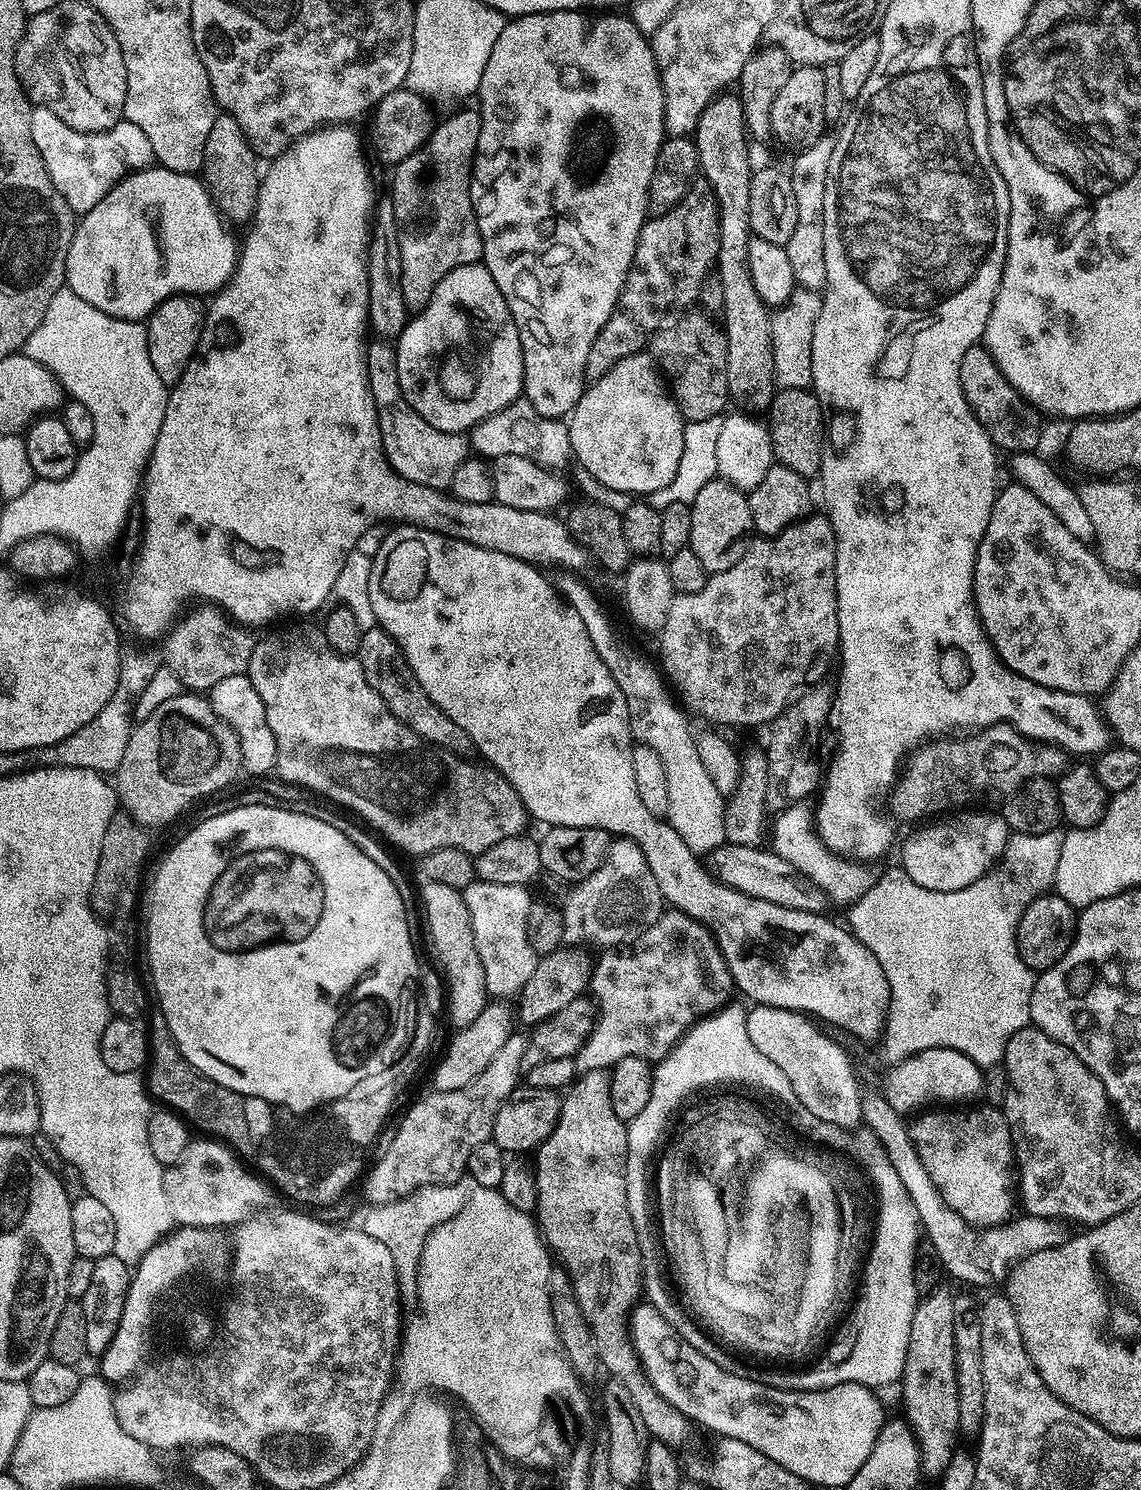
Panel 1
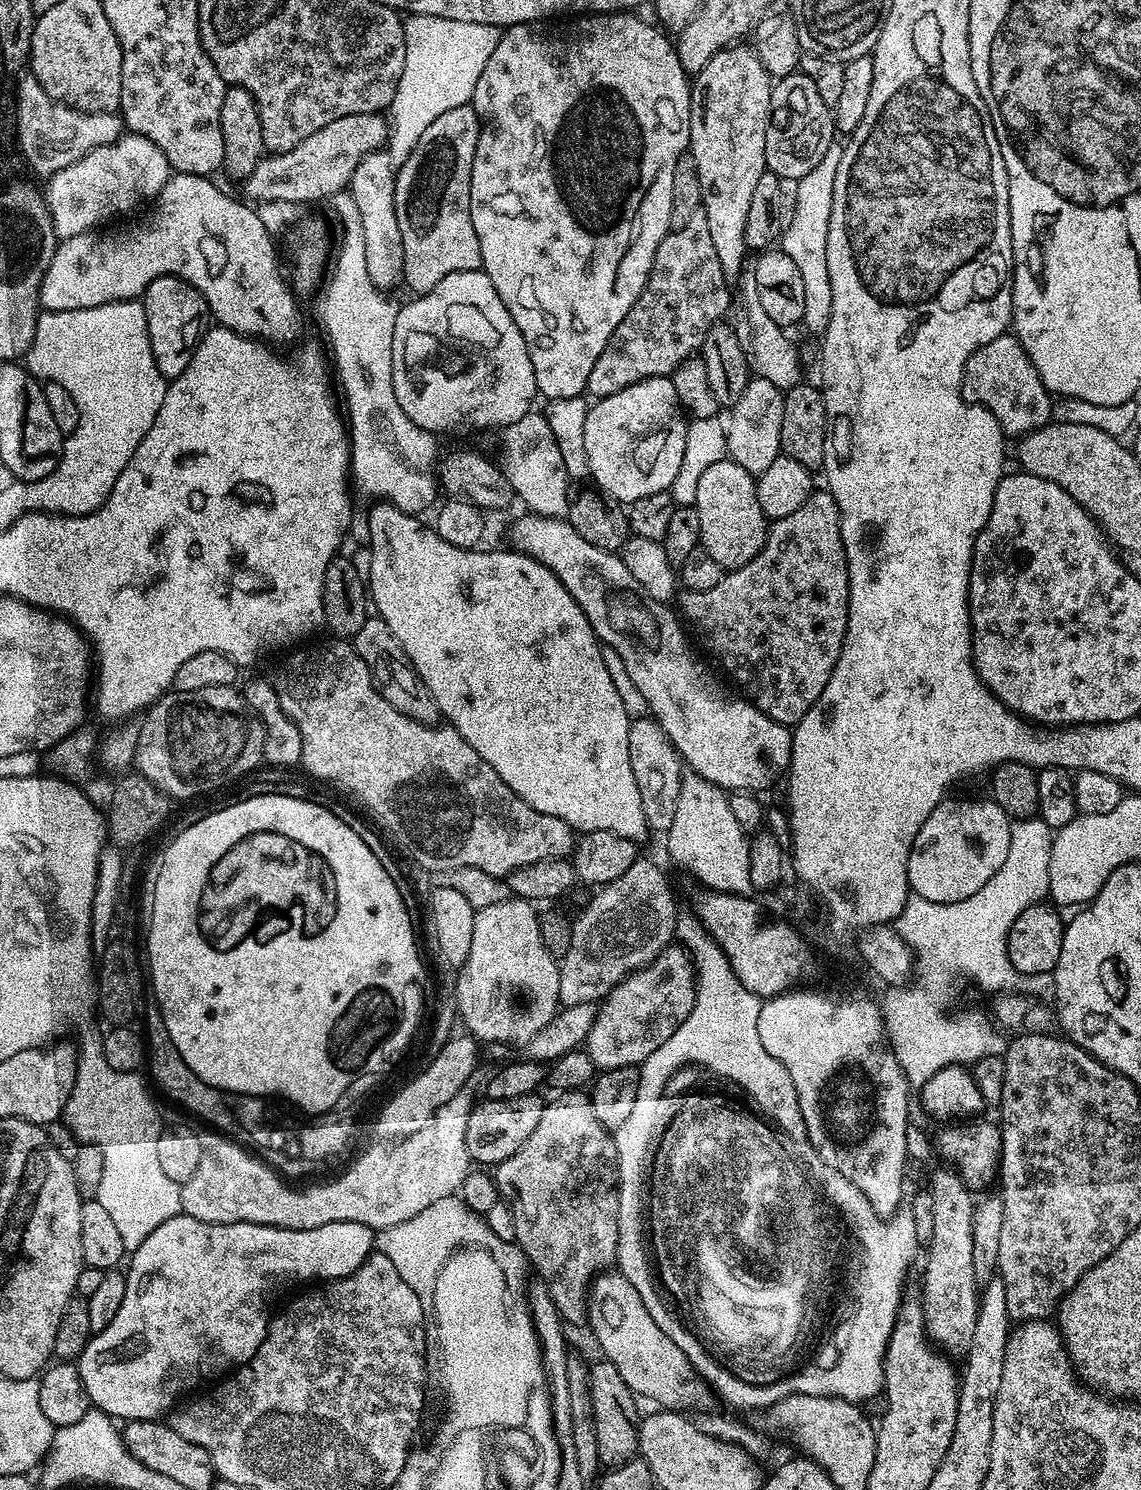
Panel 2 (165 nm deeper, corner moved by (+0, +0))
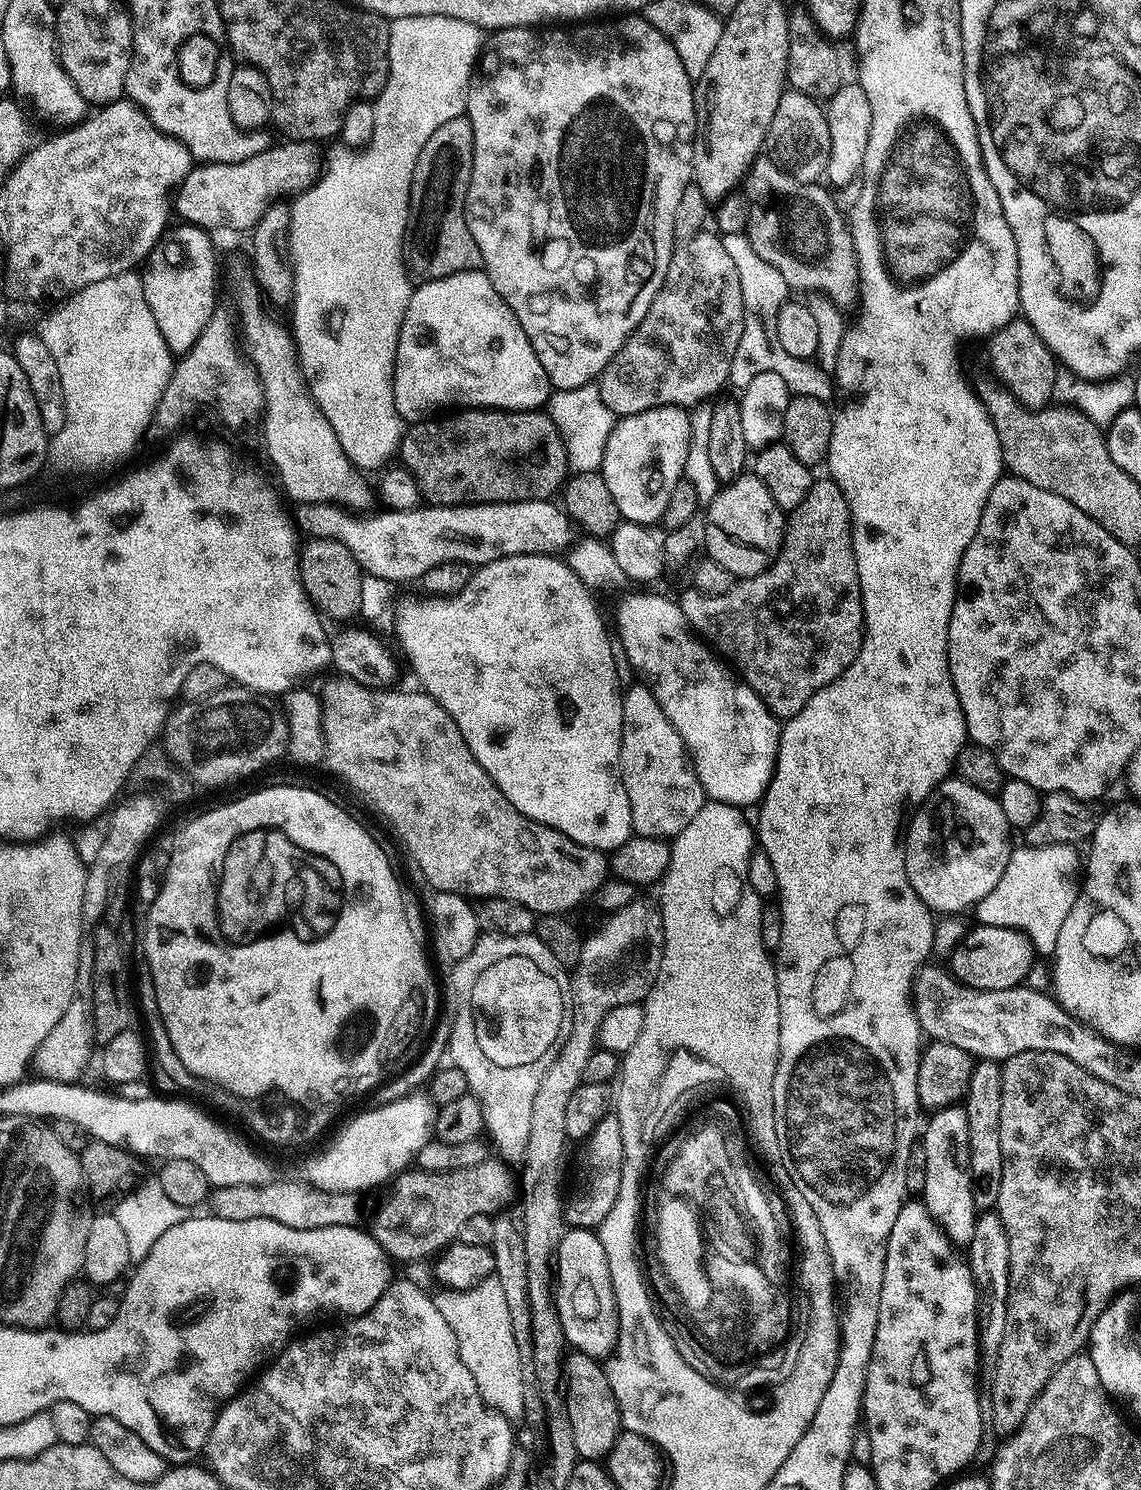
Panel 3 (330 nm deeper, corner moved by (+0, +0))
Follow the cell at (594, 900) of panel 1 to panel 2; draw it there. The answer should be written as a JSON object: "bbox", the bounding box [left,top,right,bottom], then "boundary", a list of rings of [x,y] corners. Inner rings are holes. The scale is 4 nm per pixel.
{"bbox":[559,858,678,1008],"boundary":[[[637,858],[634,866],[630,866],[630,870],[626,870],[626,874],[622,874],[622,878],[614,878],[614,882],[603,885],[599,889],[600,892],[588,905],[584,908],[584,913],[580,917],[575,917],[572,925],[572,937],[570,938],[570,950],[566,950],[566,954],[559,961],[560,966],[560,1002],[565,1008],[570,1006],[578,1006],[579,1004],[596,1004],[603,1001],[604,997],[610,994],[610,990],[614,990],[614,986],[618,986],[629,976],[630,973],[636,972],[640,968],[644,968],[654,958],[658,958],[658,954],[663,948],[669,947],[673,943],[676,935],[676,922],[678,919],[678,911],[676,912],[676,900],[672,897],[672,888],[668,885],[668,880],[664,877],[664,872],[652,860],[644,860]]]}

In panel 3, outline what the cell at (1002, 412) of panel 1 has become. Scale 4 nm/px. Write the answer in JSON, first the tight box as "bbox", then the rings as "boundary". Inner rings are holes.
{"bbox":[988,318,1058,410],"boundary":[[[1017,318],[997,332],[992,333],[988,344],[988,364],[997,381],[1025,408],[1039,410],[1053,403],[1051,391],[1058,373],[1058,361],[1052,351],[1038,338],[1034,326],[1023,318]]]}

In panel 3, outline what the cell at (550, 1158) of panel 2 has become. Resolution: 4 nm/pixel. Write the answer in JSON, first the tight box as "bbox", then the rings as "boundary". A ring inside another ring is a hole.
{"bbox":[372,1158,517,1261],"boundary":[[[489,1158],[481,1164],[449,1172],[401,1172],[387,1189],[388,1197],[372,1220],[372,1236],[393,1261],[424,1260],[447,1249],[459,1237],[466,1218],[483,1212],[503,1213],[512,1195],[517,1195],[517,1181],[512,1181],[512,1172],[503,1163],[507,1164],[503,1159]]]}

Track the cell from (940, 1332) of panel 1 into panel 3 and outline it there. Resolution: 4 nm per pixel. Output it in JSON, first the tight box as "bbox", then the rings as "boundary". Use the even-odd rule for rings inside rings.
{"bbox":[922,1107,978,1246],"boundary":[[[963,1107],[942,1108],[931,1113],[922,1128],[922,1145],[926,1152],[926,1184],[922,1203],[936,1219],[953,1245],[967,1246],[974,1238],[978,1209],[974,1206],[972,1179],[968,1173],[970,1162],[970,1130]]]}

